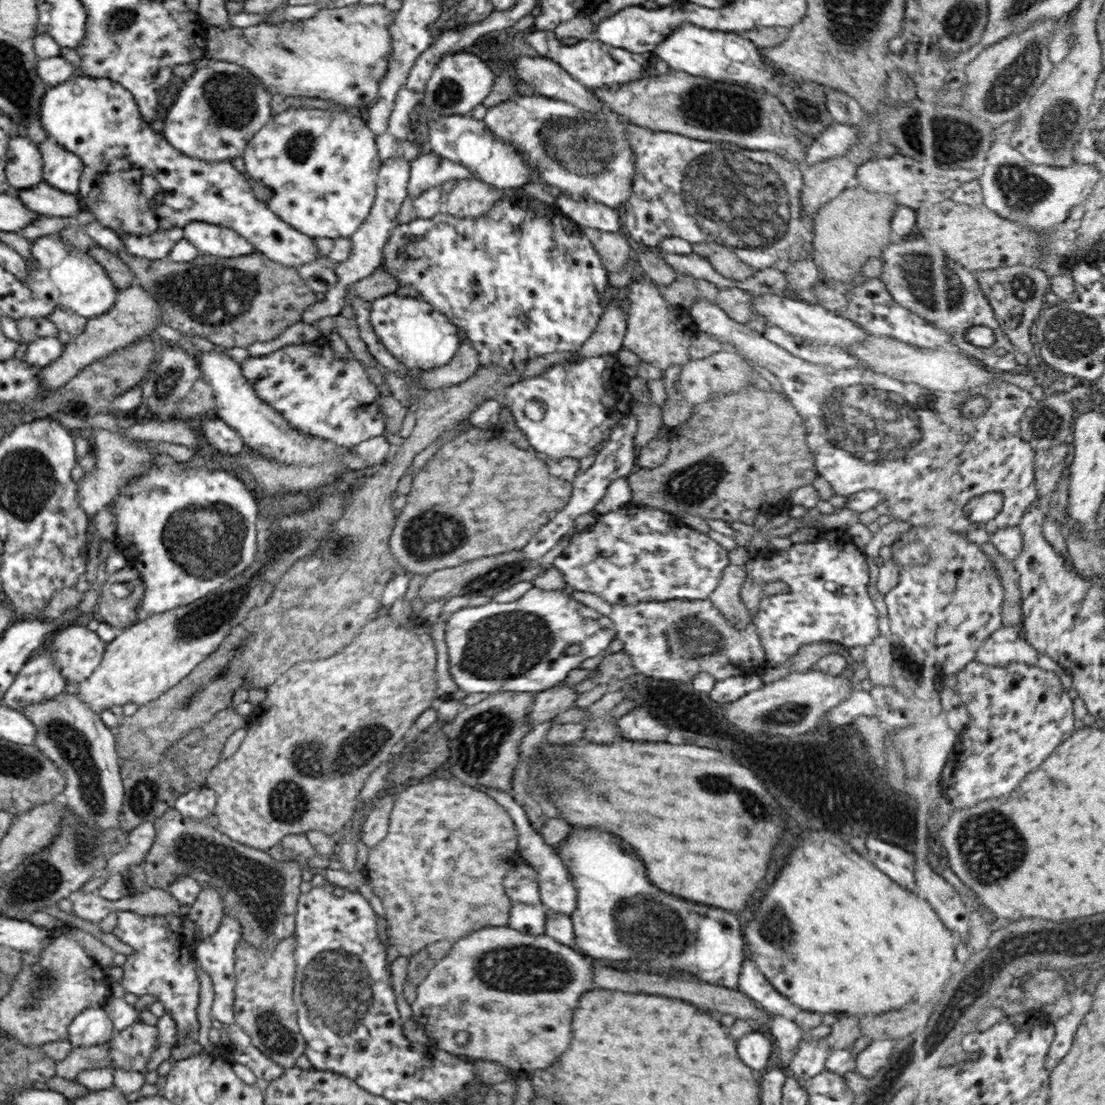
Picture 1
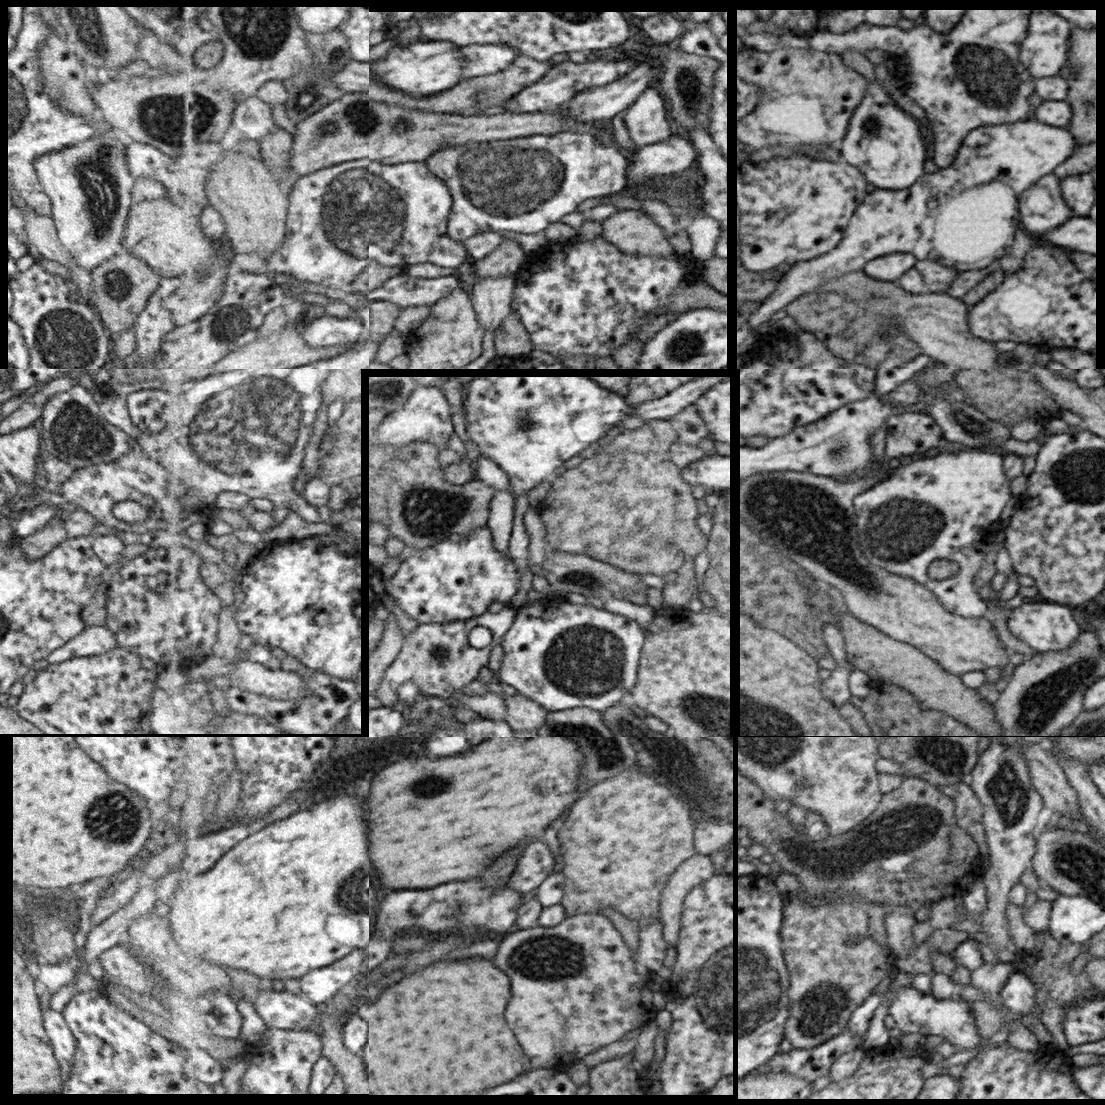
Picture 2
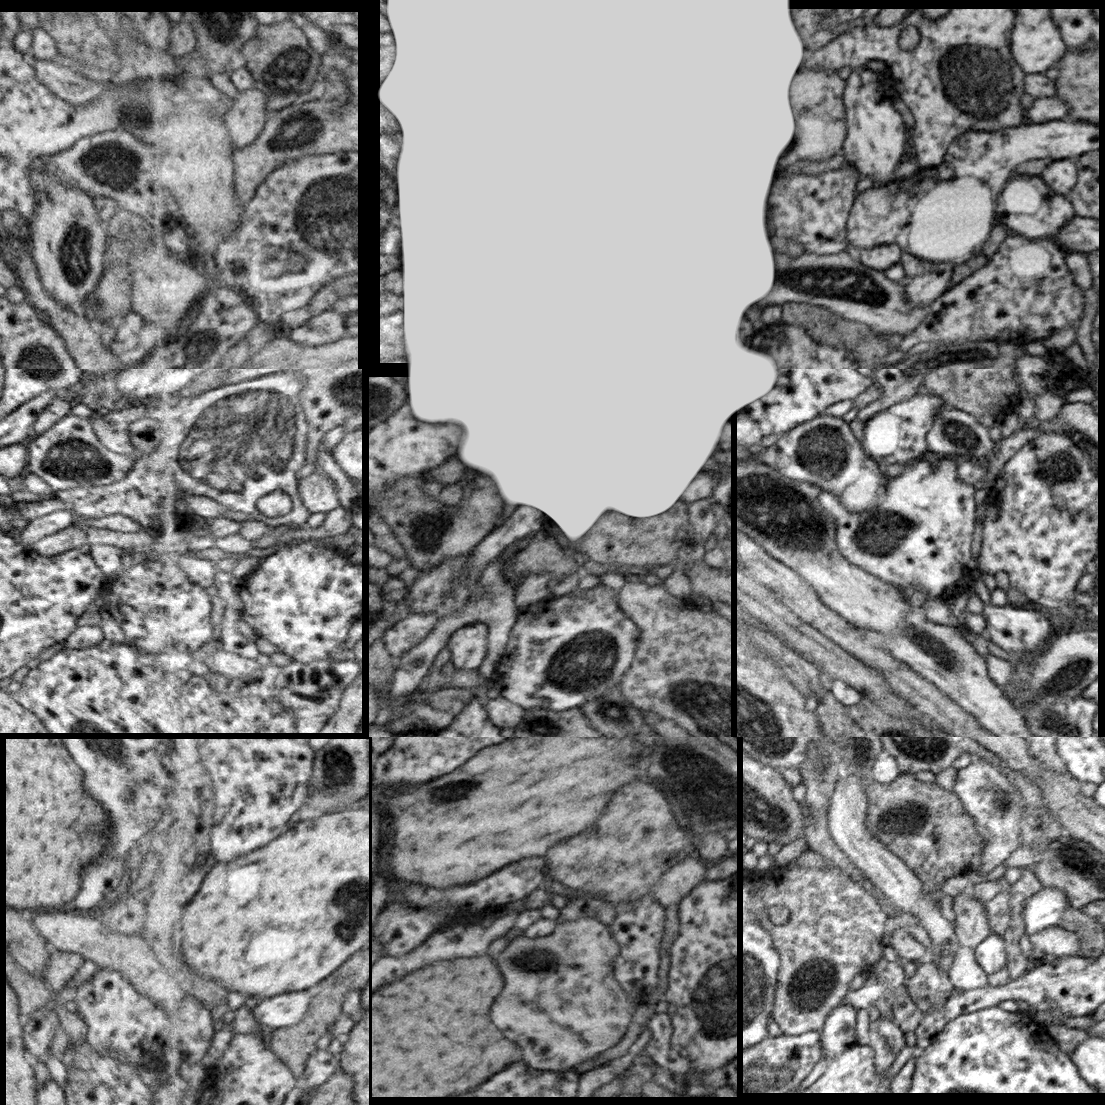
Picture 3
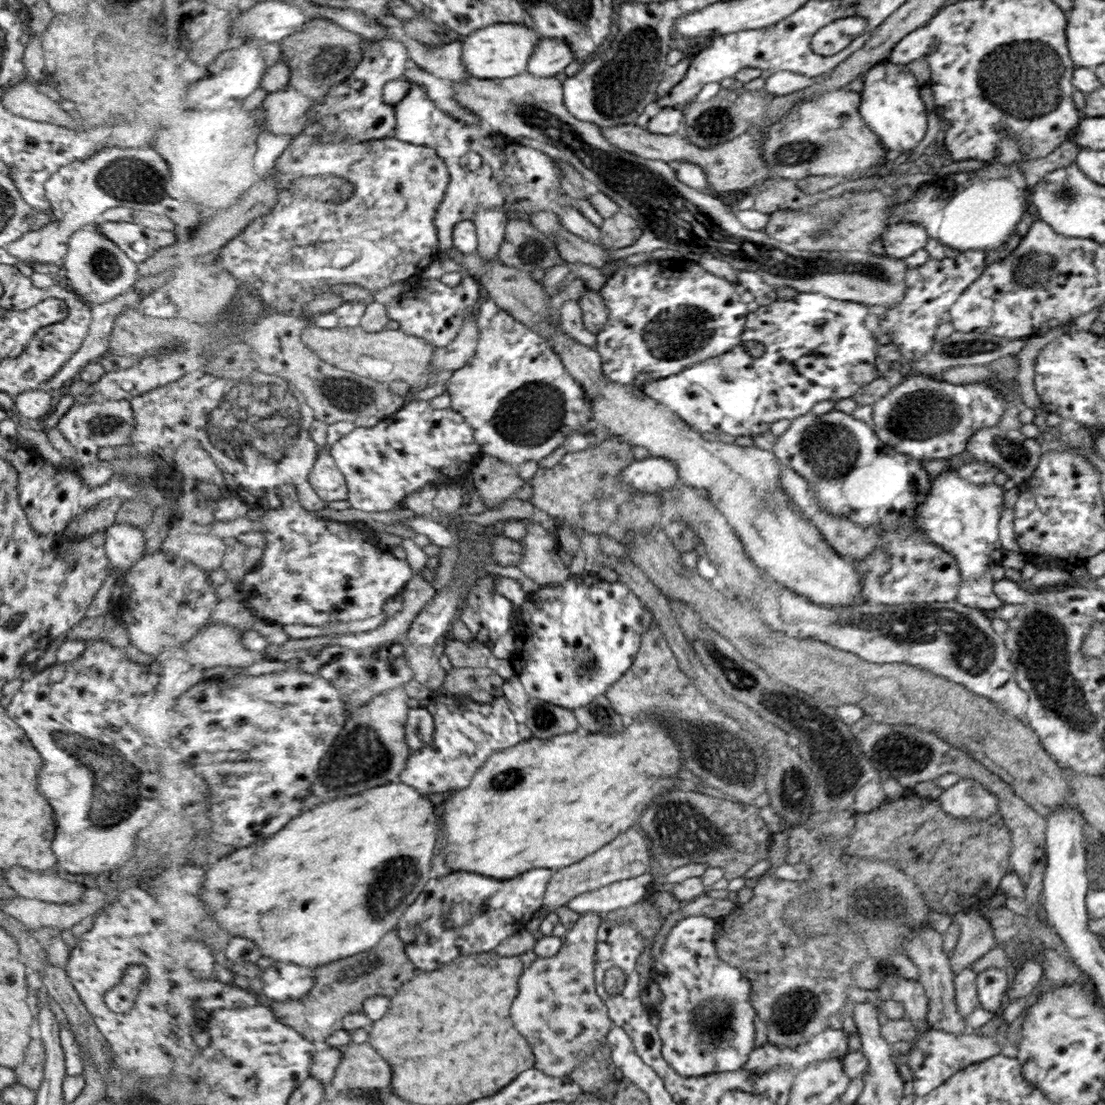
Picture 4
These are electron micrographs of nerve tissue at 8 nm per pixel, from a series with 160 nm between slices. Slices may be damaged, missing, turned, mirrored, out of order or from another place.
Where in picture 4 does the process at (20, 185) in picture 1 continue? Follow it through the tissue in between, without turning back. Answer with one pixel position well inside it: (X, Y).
(1101, 166)

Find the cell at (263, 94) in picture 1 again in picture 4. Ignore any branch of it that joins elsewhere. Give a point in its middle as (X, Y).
(889, 103)

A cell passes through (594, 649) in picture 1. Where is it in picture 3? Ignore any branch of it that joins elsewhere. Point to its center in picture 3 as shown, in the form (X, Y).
(566, 652)

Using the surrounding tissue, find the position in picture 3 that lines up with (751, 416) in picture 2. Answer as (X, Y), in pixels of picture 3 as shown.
(742, 420)

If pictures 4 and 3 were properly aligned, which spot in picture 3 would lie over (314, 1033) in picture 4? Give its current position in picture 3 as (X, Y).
(289, 1056)

